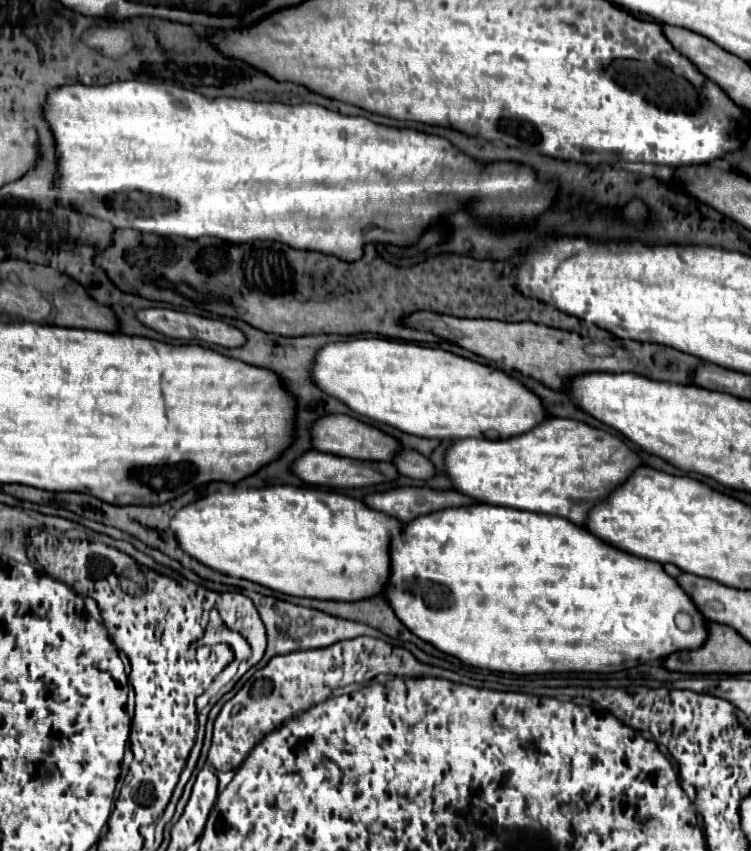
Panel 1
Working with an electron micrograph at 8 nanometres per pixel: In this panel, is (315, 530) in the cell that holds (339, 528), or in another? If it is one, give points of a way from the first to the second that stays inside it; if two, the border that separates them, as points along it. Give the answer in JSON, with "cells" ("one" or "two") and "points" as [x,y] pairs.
{"cells":"one","points":[[328,531]]}

